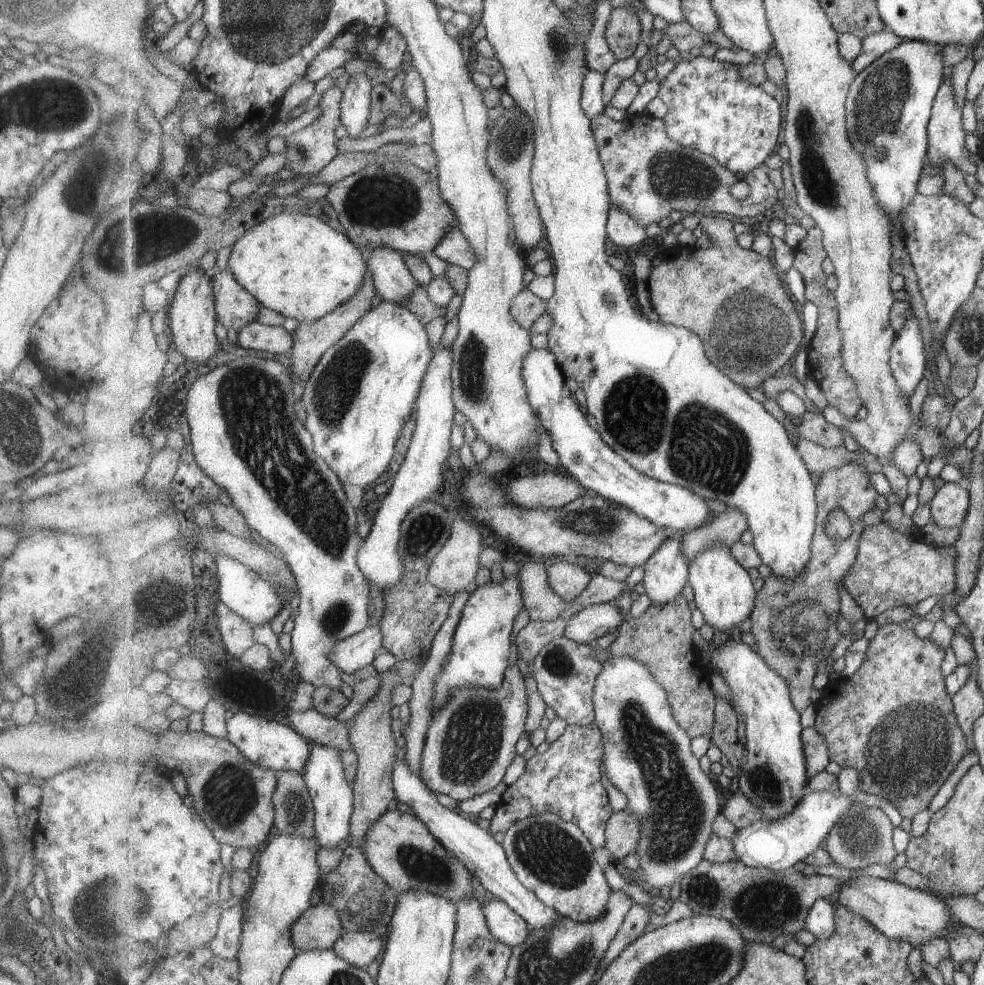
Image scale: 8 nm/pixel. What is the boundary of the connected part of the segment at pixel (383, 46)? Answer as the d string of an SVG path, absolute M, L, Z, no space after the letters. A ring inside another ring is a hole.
M389 25L372 57L378 66L391 70L404 64L408 55L406 37L396 27Z

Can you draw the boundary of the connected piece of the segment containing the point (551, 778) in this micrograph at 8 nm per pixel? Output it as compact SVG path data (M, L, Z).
M596 722L587 725L569 725L560 740L551 744L542 754L527 761L526 772L515 783L508 786L500 804L496 806L497 813L490 822L489 831L493 835L505 834L513 824L534 815L555 812L565 821L576 823L589 838L594 848L606 847L606 825L612 819L613 810L607 798L604 786L604 736Z

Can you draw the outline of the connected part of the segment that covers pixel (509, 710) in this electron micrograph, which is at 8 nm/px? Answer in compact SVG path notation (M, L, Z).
M516 665L508 669L502 688L491 691L470 687L453 693L450 702L441 711L435 712L426 735L420 771L420 777L425 785L433 792L448 795L458 803L483 795L499 786L503 782L507 768L517 758L515 744L521 740L523 732L526 732L528 711L525 678Z

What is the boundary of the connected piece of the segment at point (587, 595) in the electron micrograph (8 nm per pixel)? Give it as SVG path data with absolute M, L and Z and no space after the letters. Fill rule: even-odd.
M595 574L588 588L572 603L582 609L602 603L612 603L626 590L626 582Z

